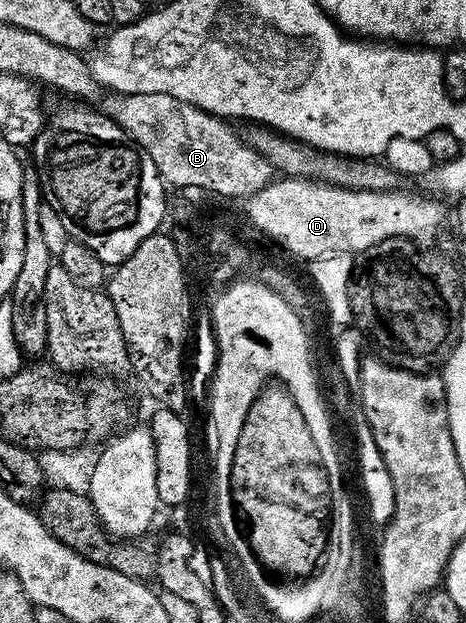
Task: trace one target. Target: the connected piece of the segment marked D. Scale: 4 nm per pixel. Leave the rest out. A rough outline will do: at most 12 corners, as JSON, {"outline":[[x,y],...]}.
{"outline":[[280,177],[244,206],[311,261],[420,241],[438,202]]}

